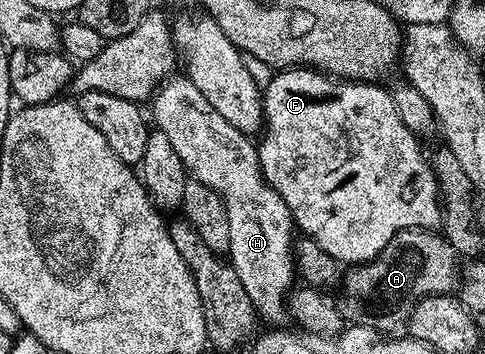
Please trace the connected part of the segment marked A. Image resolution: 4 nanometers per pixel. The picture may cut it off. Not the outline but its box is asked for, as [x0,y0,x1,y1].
[340,227,460,333]

